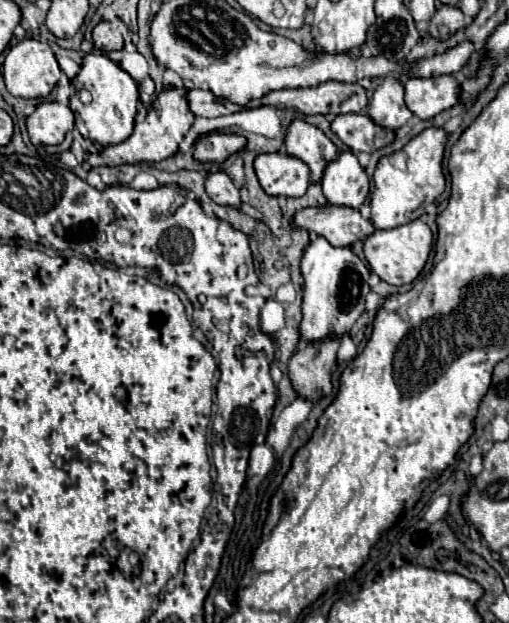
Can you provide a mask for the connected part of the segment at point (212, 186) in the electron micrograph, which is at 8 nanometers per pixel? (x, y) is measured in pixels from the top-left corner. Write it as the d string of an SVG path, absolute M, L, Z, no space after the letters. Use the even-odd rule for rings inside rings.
M216 171L206 177L206 193L214 203L234 205L234 207L242 205L238 187L230 181L230 177L224 171Z

